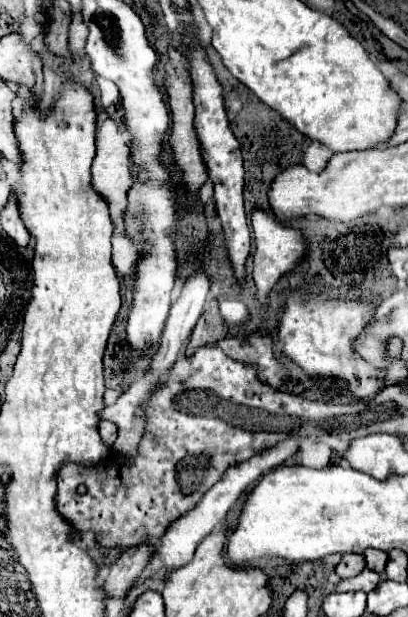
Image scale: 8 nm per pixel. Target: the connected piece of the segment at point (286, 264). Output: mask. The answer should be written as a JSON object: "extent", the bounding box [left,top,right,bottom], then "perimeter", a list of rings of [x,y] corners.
{"extent":[250,207,308,305],"perimeter":[[[260,207],[252,209],[250,215],[250,223],[254,229],[254,243],[256,243],[256,251],[254,251],[254,269],[252,269],[252,279],[256,283],[256,297],[260,301],[260,305],[268,305],[268,295],[274,289],[274,285],[290,271],[296,269],[298,261],[306,255],[308,249],[308,241],[304,237],[304,233],[300,229],[292,229],[282,225],[272,213],[266,213]]]}

